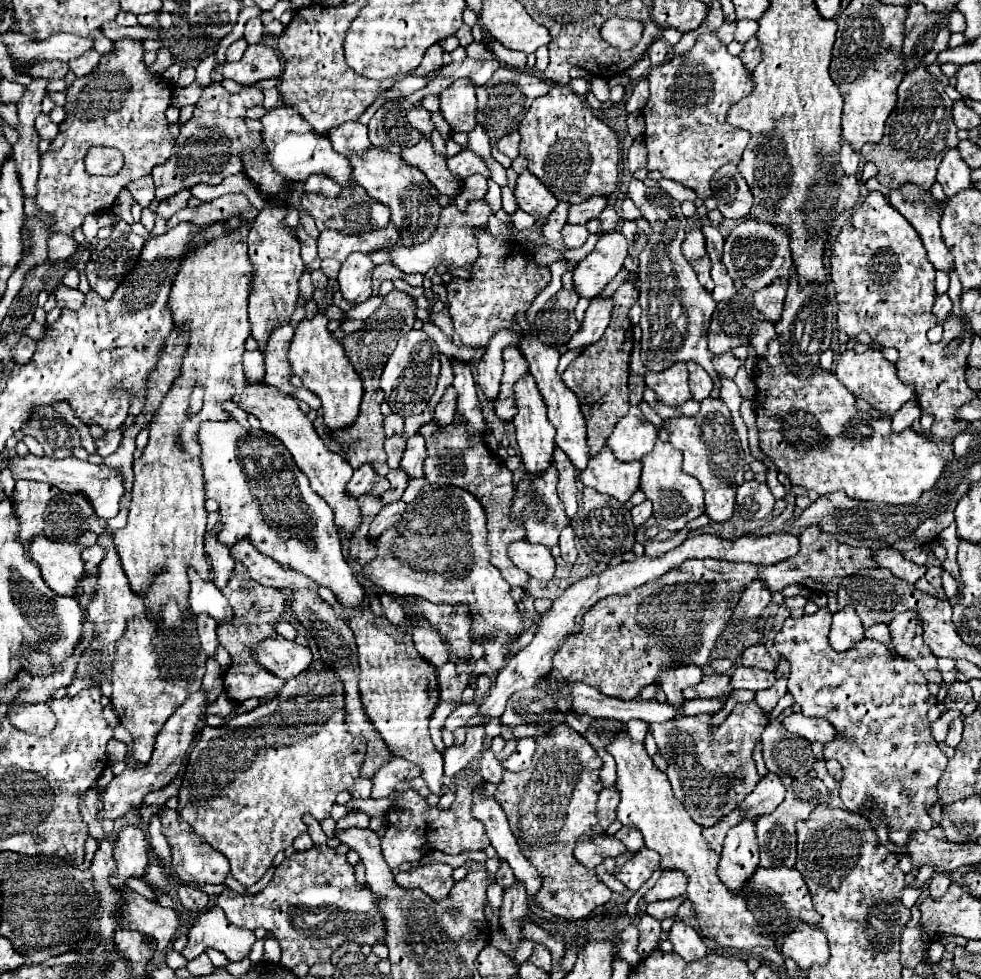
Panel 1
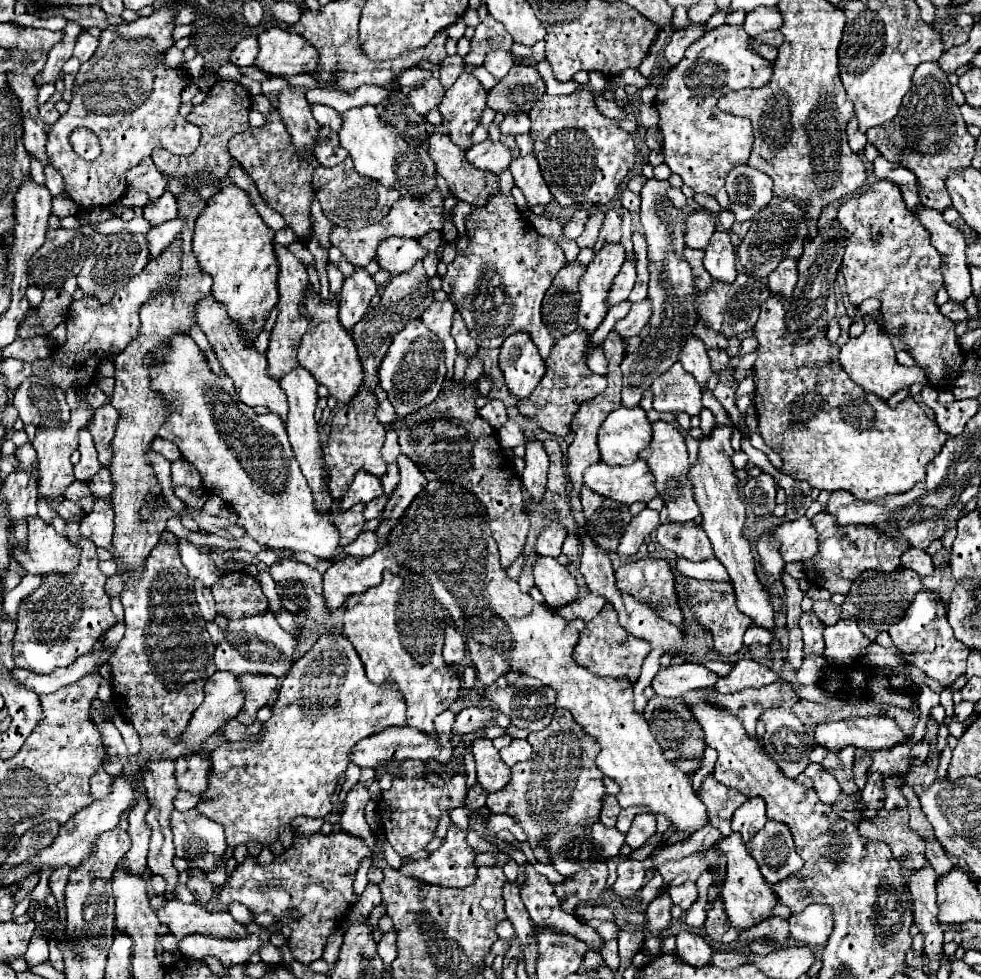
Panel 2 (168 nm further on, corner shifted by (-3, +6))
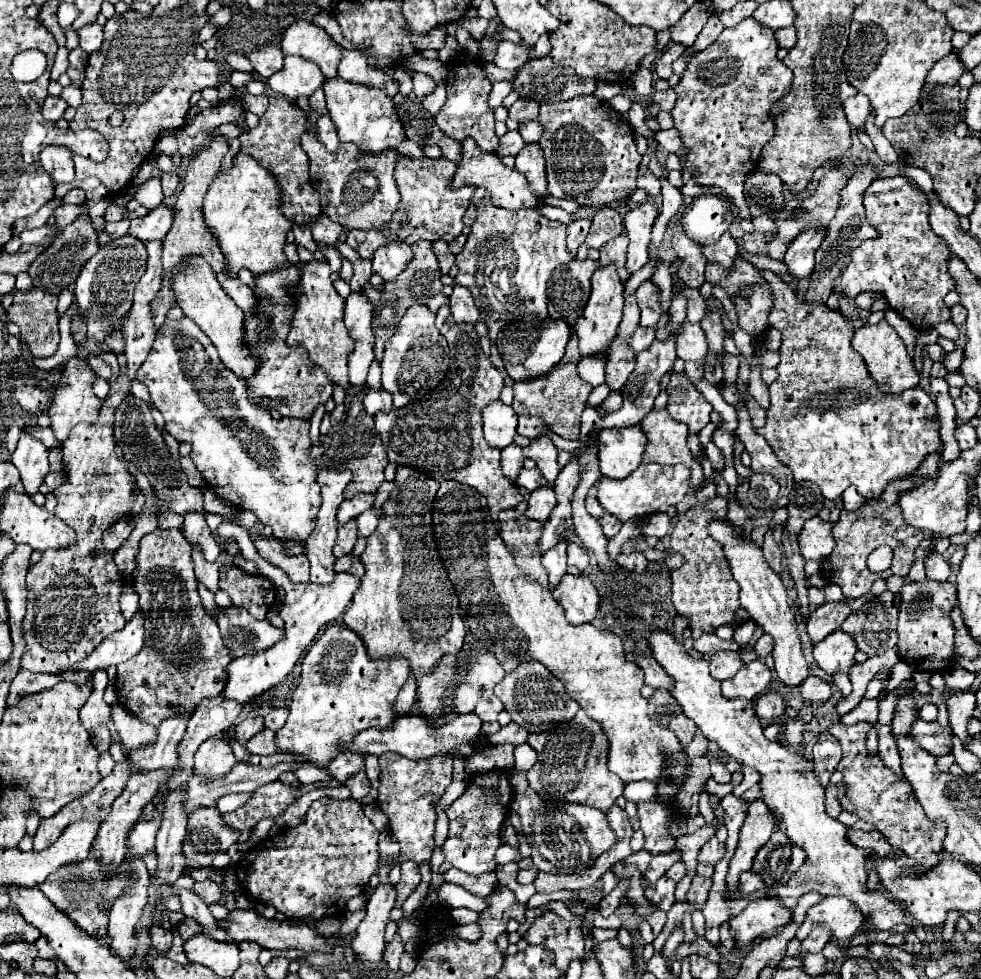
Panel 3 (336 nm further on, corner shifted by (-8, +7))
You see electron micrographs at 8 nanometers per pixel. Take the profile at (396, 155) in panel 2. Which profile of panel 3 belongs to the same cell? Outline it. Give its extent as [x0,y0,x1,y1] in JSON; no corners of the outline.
[323,77,405,153]

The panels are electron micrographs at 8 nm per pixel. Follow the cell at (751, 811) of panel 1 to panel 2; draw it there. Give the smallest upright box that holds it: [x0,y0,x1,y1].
[732,796,768,842]

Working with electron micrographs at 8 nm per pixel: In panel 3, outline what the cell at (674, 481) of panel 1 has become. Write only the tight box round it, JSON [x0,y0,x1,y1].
[639,409,705,487]

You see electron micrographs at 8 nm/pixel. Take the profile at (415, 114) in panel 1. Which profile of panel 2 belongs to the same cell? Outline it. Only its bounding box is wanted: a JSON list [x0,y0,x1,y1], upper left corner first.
[408,78,444,116]

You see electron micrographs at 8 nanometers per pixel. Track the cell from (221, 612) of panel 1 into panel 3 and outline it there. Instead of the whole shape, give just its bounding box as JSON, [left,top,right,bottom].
[185,513,221,561]

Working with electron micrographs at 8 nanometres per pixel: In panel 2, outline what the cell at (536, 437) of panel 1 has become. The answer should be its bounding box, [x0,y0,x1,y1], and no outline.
[522,438,550,500]

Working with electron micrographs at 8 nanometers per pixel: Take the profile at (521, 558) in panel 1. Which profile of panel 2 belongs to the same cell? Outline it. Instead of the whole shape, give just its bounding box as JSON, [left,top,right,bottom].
[534,556,578,608]

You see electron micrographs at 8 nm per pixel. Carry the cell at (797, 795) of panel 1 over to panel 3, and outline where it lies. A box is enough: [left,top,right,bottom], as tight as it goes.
[753,831,805,887]

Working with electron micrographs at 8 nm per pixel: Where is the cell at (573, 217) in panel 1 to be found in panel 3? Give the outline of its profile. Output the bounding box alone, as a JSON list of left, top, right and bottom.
[567,219,591,257]

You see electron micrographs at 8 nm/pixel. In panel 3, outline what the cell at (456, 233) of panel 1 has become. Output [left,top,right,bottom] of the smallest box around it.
[373,243,413,281]

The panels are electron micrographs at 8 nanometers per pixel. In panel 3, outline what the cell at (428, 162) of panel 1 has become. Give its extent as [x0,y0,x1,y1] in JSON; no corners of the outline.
[455,139,543,209]

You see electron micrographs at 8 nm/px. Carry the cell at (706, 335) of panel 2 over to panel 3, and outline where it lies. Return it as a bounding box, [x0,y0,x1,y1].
[679,283,705,321]

